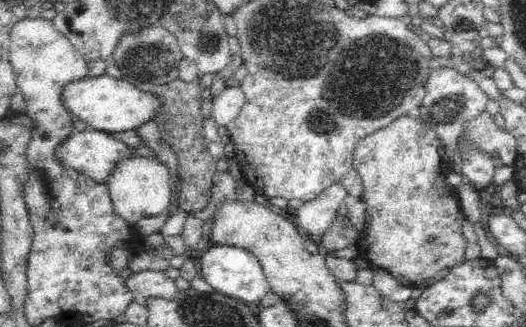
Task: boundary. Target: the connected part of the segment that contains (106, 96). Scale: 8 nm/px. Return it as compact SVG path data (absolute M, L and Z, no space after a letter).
M107 74L98 77L83 77L64 88L63 104L75 119L82 120L93 130L102 132L129 131L151 122L163 110L163 99L149 91L139 91L136 85L125 79L117 79Z

